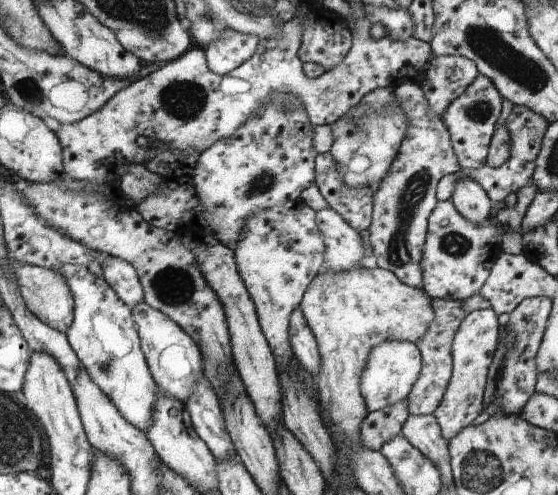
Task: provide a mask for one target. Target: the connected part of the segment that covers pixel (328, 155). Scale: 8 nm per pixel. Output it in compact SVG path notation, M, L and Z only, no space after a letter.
M330 151L318 153L316 186L329 206L338 211L354 230L368 229L373 222L374 194L366 185L347 185L338 168L339 164Z

